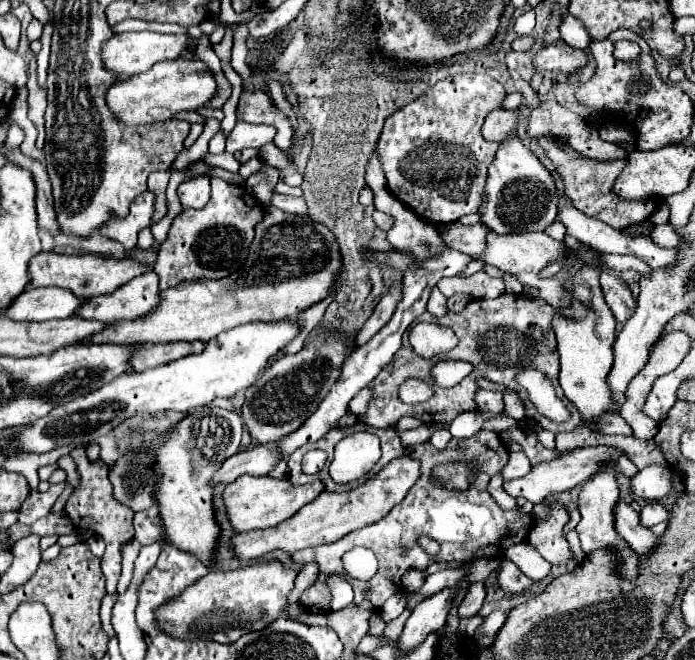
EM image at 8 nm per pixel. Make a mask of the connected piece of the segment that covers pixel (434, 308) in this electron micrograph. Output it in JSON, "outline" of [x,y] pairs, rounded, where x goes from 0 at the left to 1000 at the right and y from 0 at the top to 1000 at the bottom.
{"outline":[[[622,435],[619,453],[616,453],[616,474],[622,474],[624,480],[636,480],[645,468],[642,468],[642,450],[633,444],[630,435]]]}

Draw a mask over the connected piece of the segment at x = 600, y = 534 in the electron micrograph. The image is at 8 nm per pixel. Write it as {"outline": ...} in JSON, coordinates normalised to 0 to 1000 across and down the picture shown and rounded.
{"outline":[[[875,698],[869,702],[866,711],[860,711],[840,735],[837,735],[837,744],[832,750],[832,774],[837,780],[835,792],[829,795],[829,808],[837,820],[837,832],[840,838],[849,838],[849,835],[858,835],[860,829],[872,829],[872,826],[881,826],[883,832],[889,832],[889,847],[892,847],[892,871],[898,877],[912,877],[918,874],[918,865],[915,865],[915,841],[904,832],[904,823],[883,805],[883,762],[889,759],[889,732],[886,732],[886,702],[883,698]]]}

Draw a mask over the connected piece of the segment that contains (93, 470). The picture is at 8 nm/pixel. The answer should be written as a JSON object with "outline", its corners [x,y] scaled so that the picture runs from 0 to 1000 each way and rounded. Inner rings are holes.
{"outline":[[[109,677],[104,680],[101,692],[109,698],[112,705],[112,717],[115,717],[115,741],[106,744],[95,762],[95,777],[104,783],[104,789],[109,792],[109,798],[127,798],[135,802],[138,811],[144,811],[153,820],[153,838],[147,844],[147,865],[153,877],[153,892],[155,898],[167,898],[167,886],[170,886],[170,874],[173,874],[173,832],[181,820],[187,820],[193,814],[193,798],[190,798],[190,783],[193,774],[187,774],[184,768],[176,768],[173,762],[164,762],[164,753],[158,750],[158,729],[155,729],[155,708],[147,695],[141,698],[129,698],[124,692],[124,680],[121,677]]]}

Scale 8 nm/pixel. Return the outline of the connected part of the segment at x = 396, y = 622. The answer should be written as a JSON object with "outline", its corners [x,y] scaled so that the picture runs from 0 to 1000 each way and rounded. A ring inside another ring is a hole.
{"outline":[[[583,923],[574,935],[557,944],[553,953],[553,962],[564,968],[564,971],[571,973],[581,952],[581,944],[584,942],[588,933],[590,924]]]}

